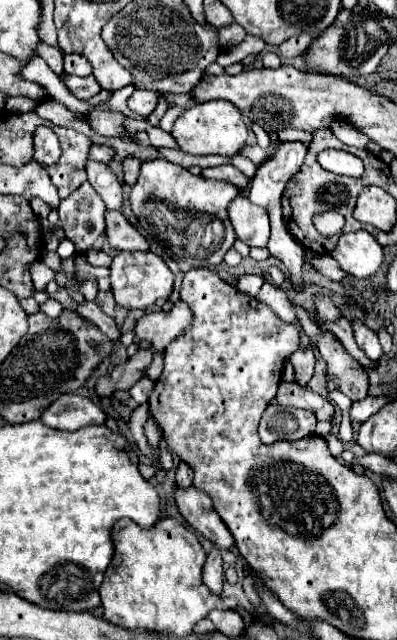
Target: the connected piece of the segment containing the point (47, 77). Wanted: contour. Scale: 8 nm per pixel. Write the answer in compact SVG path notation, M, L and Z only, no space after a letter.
M40 57L34 58L33 62L29 62L29 64L25 64L17 76L23 80L31 80L31 82L41 84L53 100L65 104L71 112L83 112L83 114L91 112L91 104L85 104L85 102L77 100L75 96L71 96L69 90L63 88L63 84L59 82L59 76Z

